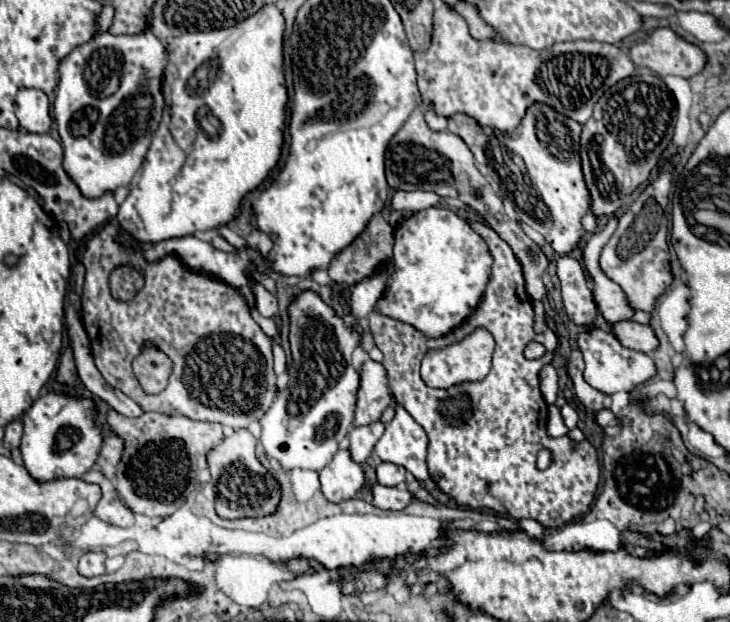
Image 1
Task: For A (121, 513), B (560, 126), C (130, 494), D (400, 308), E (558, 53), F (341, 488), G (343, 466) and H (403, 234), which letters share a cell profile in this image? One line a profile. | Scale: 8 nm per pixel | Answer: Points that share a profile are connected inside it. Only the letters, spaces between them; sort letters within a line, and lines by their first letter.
A
B
C
D H
E
F G

